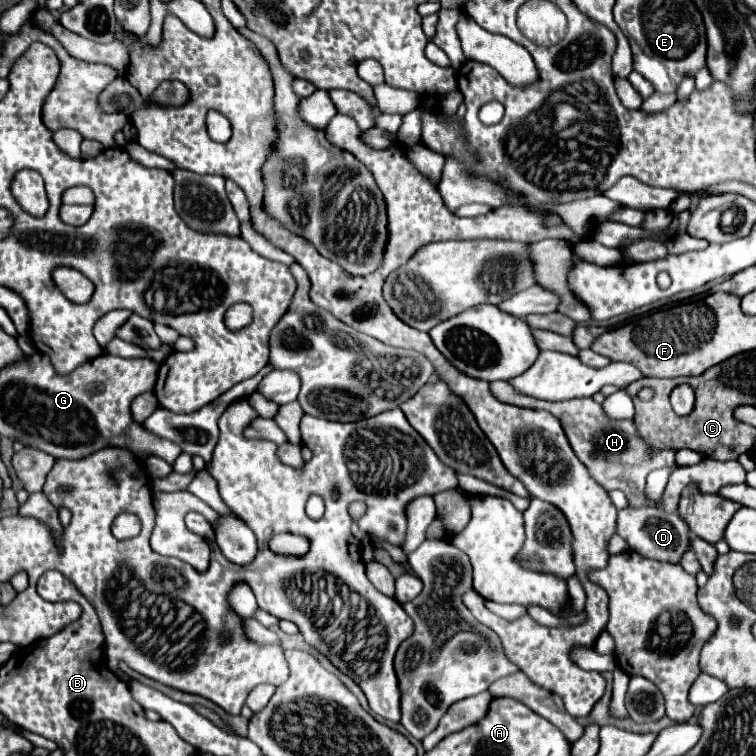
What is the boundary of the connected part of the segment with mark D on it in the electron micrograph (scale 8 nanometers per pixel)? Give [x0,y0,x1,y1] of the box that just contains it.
[618,509,688,563]

